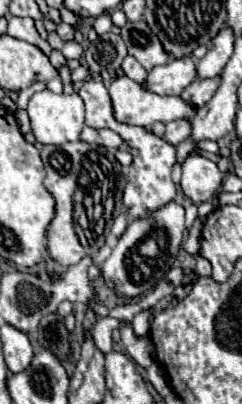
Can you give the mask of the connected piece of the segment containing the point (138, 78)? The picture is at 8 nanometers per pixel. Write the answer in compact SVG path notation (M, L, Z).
M126 55L126 59L122 61L122 71L134 79L136 83L144 83L146 81L146 71L142 69L142 65L132 57L132 55Z

